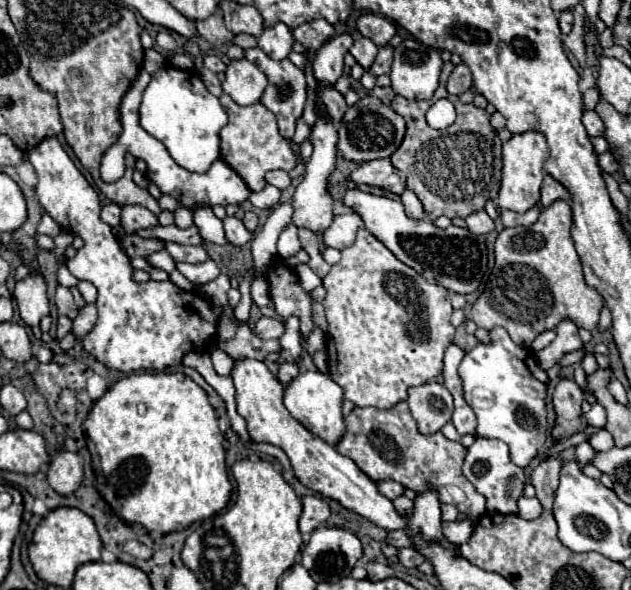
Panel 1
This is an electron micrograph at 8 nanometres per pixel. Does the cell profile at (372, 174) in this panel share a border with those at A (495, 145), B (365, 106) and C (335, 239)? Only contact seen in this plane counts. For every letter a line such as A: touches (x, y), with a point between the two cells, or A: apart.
A: touches (400, 170)
B: touches (372, 159)
C: apart

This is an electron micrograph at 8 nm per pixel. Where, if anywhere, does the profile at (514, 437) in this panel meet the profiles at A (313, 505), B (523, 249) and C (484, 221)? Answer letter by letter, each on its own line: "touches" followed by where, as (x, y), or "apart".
A: apart
B: touches (509, 335)
C: apart

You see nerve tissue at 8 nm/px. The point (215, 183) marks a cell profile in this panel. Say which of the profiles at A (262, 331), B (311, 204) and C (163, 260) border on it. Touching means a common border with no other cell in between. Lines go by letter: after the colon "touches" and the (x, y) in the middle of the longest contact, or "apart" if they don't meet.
A: apart
B: apart
C: apart

